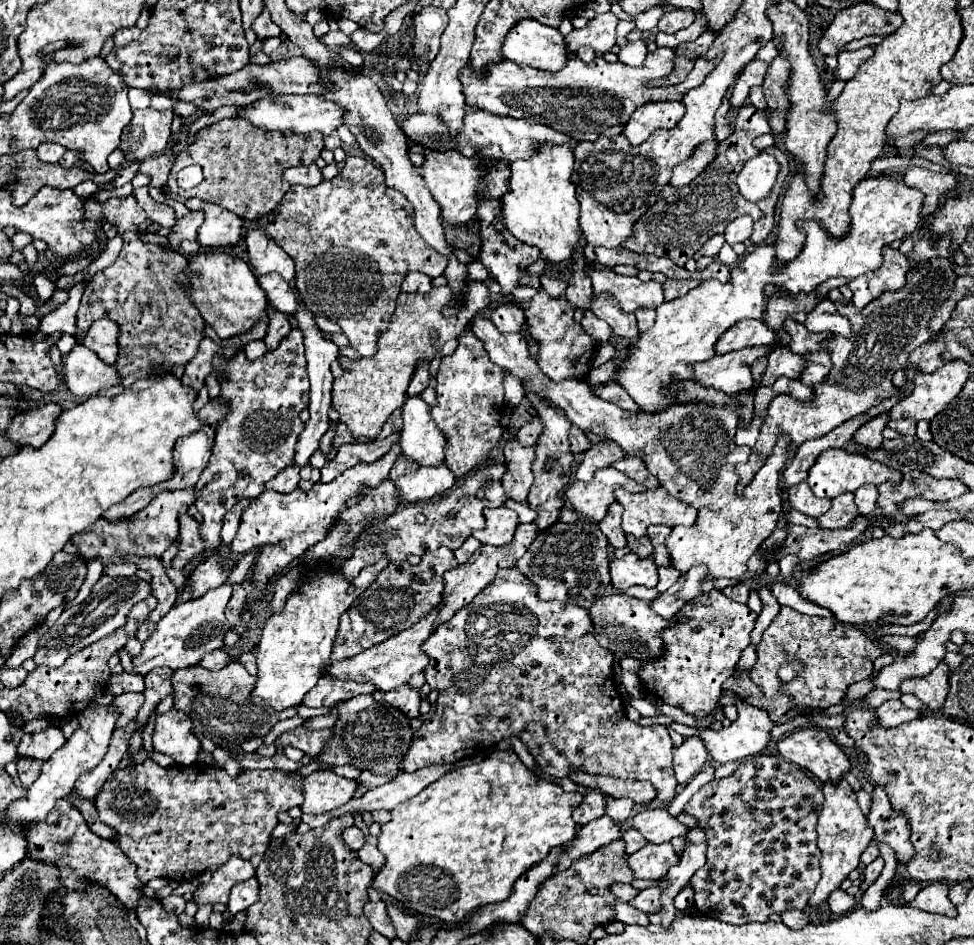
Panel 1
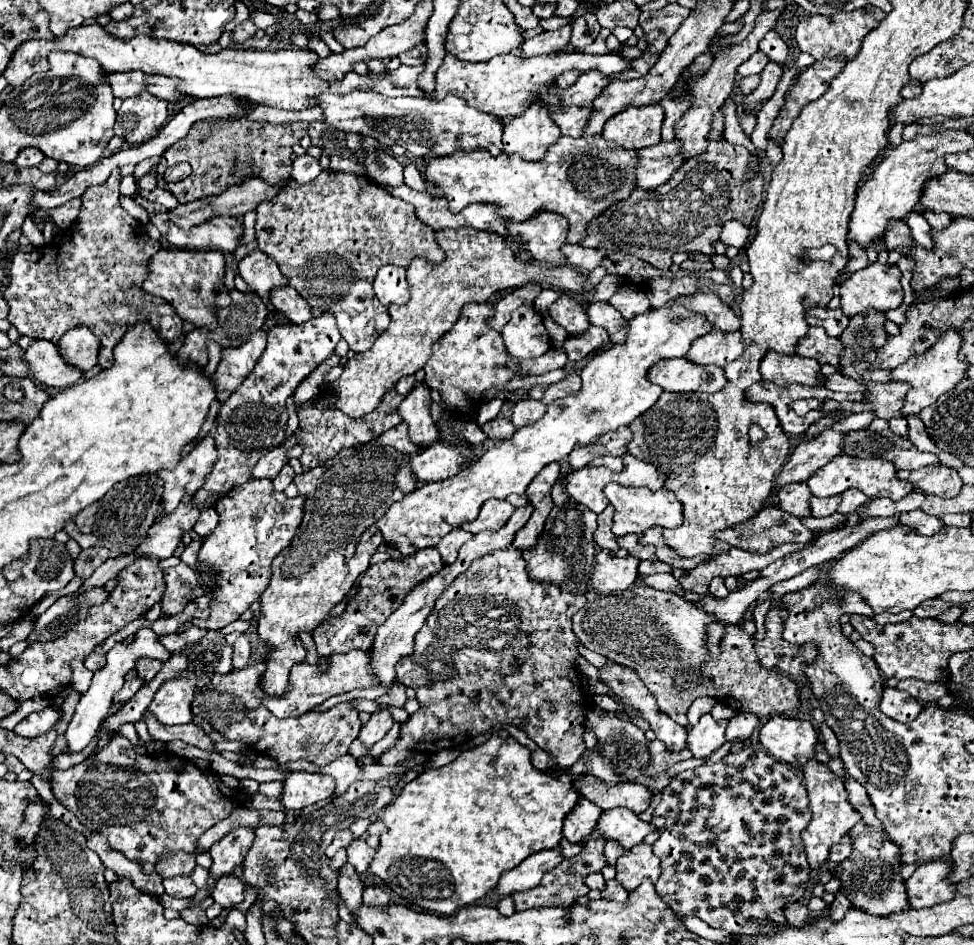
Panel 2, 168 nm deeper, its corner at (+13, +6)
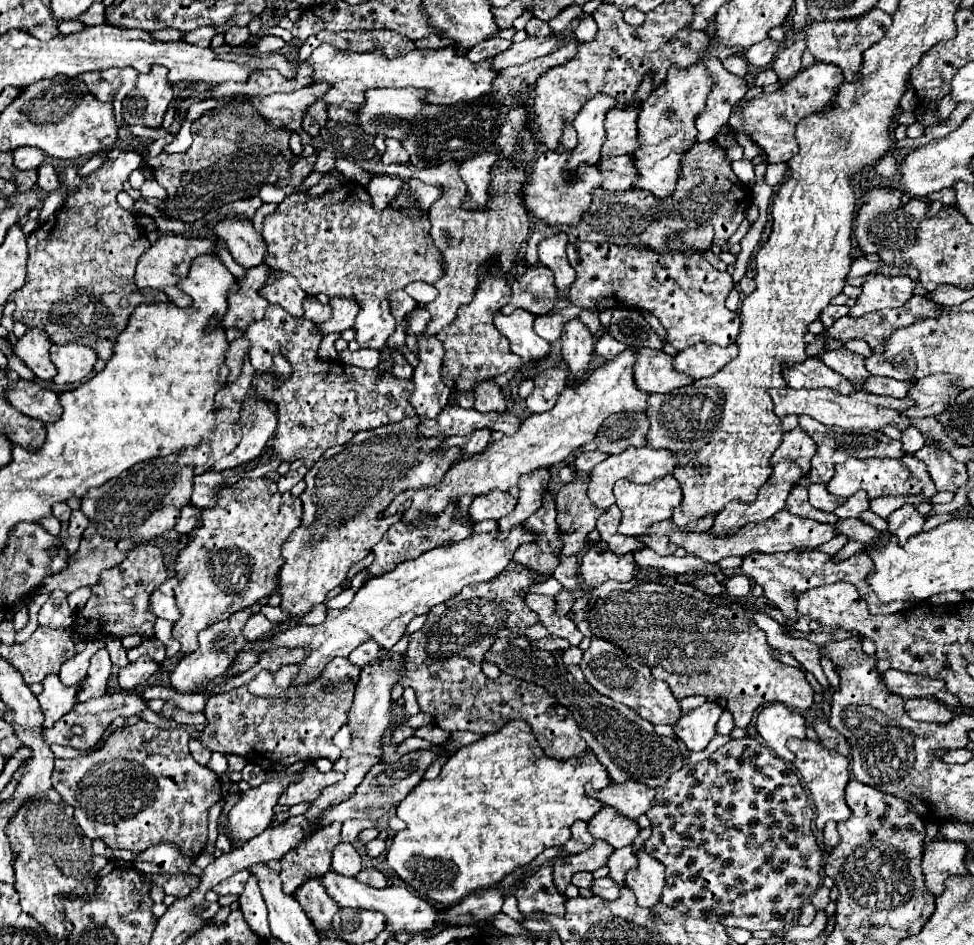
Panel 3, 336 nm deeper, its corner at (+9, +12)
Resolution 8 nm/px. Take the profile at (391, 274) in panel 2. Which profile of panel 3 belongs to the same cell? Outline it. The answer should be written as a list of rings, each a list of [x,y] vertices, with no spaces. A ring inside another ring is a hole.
[[[410,283],[410,285],[406,285],[406,289],[404,289],[416,303],[420,303],[420,305],[426,305],[426,303],[430,303],[430,301],[434,301],[436,299],[436,295],[438,295],[438,291],[436,291],[436,287],[434,285],[428,285],[428,283]]]

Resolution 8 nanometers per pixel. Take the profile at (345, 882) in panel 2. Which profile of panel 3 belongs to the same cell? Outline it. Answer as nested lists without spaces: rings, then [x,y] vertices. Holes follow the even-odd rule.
[[[338,843],[332,851],[332,869],[346,877],[356,877],[360,867],[360,855],[352,843]]]

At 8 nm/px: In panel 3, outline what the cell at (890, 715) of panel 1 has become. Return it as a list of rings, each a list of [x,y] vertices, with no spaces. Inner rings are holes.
[[[908,699],[906,701],[906,713],[914,721],[928,721],[928,723],[948,723],[952,721],[952,711],[948,711],[942,703],[936,699]]]

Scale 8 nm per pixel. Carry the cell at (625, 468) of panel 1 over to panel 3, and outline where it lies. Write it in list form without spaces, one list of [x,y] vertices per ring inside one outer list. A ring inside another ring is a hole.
[[[590,451],[590,453],[580,453],[580,455],[576,457],[574,465],[576,465],[578,471],[590,473],[590,471],[592,471],[600,461],[604,461],[604,459],[606,459],[606,455],[602,455],[600,451]]]

